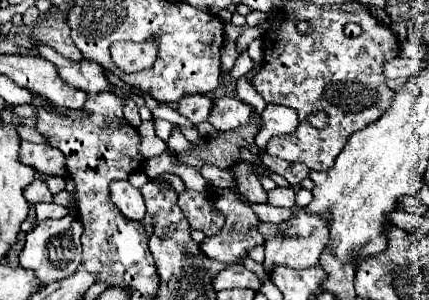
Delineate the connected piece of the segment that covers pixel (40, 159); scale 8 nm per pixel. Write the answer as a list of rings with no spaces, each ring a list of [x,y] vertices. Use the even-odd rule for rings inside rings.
[[[25,141],[25,145],[21,147],[21,161],[25,161],[27,165],[33,165],[45,175],[67,177],[65,155],[57,153],[57,149],[51,145],[45,145],[45,143],[37,145],[37,143]]]

